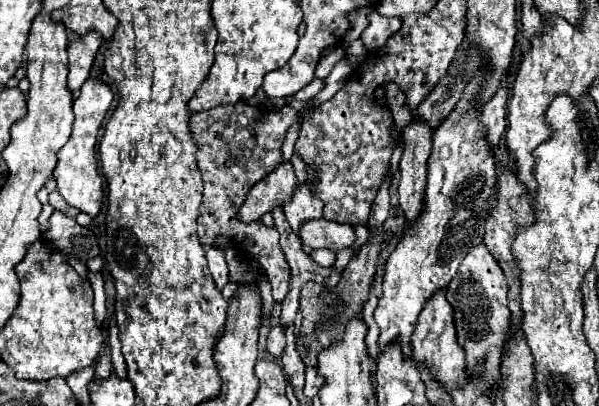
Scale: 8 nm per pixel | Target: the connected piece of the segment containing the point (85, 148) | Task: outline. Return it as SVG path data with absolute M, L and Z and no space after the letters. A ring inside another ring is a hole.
M89 78L81 90L77 100L73 102L73 132L69 136L69 142L59 150L57 154L57 166L55 166L55 180L57 180L57 190L61 192L61 196L65 198L65 202L69 206L75 206L81 212L87 212L89 216L97 216L99 208L101 208L101 200L103 200L103 180L97 174L97 158L95 158L95 146L97 146L97 134L99 134L99 126L109 110L113 102L113 90L97 80L97 78Z

